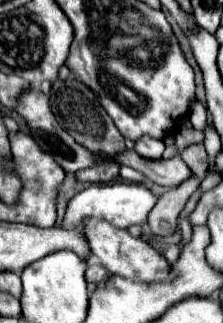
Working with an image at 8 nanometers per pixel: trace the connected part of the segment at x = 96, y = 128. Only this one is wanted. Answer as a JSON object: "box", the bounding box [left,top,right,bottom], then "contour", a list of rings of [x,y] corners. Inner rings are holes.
{"box":[50,78,126,184],"contour":[[[68,78],[68,80],[56,80],[52,82],[52,92],[50,92],[50,108],[58,120],[58,124],[68,130],[68,134],[84,146],[90,154],[96,154],[96,164],[90,166],[88,170],[78,170],[74,176],[78,182],[90,182],[90,184],[104,184],[112,182],[120,174],[120,162],[116,162],[116,154],[126,150],[122,134],[116,130],[112,118],[106,114],[106,110],[100,106],[98,98],[94,92],[84,86],[82,82]]]}

